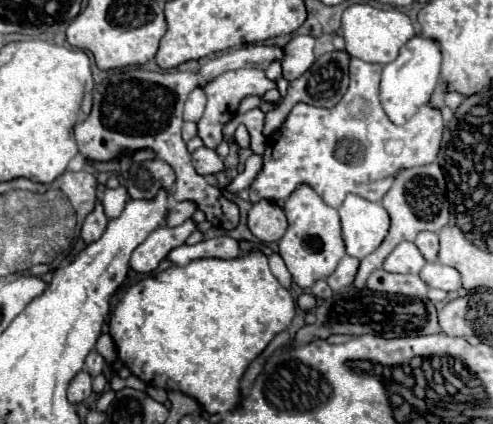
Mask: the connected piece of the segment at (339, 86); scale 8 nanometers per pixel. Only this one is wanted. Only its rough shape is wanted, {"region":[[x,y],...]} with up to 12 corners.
{"region":[[346,50],[318,56],[266,112],[264,136],[292,106],[338,104],[348,88]]}

